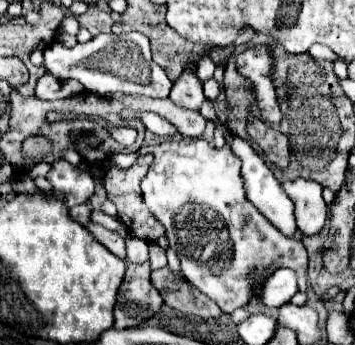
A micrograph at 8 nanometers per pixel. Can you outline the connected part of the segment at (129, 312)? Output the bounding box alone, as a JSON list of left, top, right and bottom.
[115,262,163,328]

